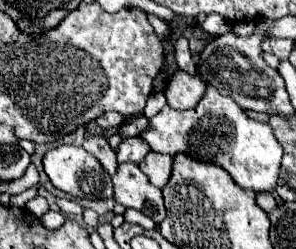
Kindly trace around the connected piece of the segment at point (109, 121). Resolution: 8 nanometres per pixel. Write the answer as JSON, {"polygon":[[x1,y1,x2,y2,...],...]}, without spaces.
{"polygon":[[106,112,106,114,102,114,102,116,98,116,96,118,96,124,100,126,100,128,104,128,104,130,114,130,114,128,118,128,118,126,122,126,124,124,124,116,122,114,116,114,116,112]]}

